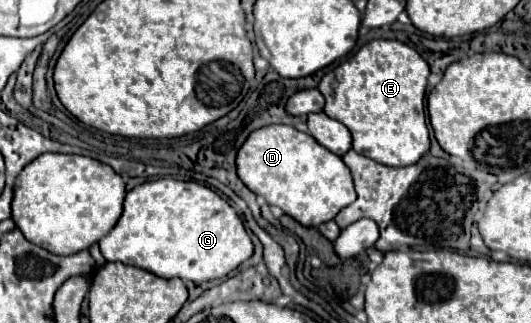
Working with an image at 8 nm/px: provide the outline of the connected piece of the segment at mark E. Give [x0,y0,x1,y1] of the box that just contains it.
[316,39,430,167]

